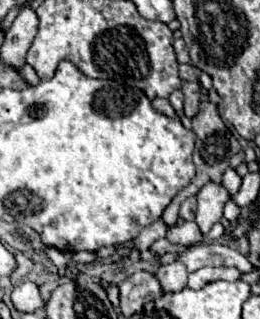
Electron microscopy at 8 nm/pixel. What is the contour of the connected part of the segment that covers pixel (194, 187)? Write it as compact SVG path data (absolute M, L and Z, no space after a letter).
M203 102L201 108L199 108L199 114L193 118L193 132L195 132L195 152L193 152L193 162L195 162L195 168L197 168L197 174L195 178L191 180L191 184L187 188L183 188L175 198L173 202L167 206L167 210L163 212L163 222L167 222L167 226L173 226L177 222L177 212L179 212L179 206L185 198L193 196L199 192L199 188L209 182L209 180L215 180L215 182L221 182L221 176L223 172L229 168L229 158L237 152L241 152L241 144L237 142L237 138L233 136L233 132L223 124L221 116L219 116L219 108L217 104L211 104L211 102Z

